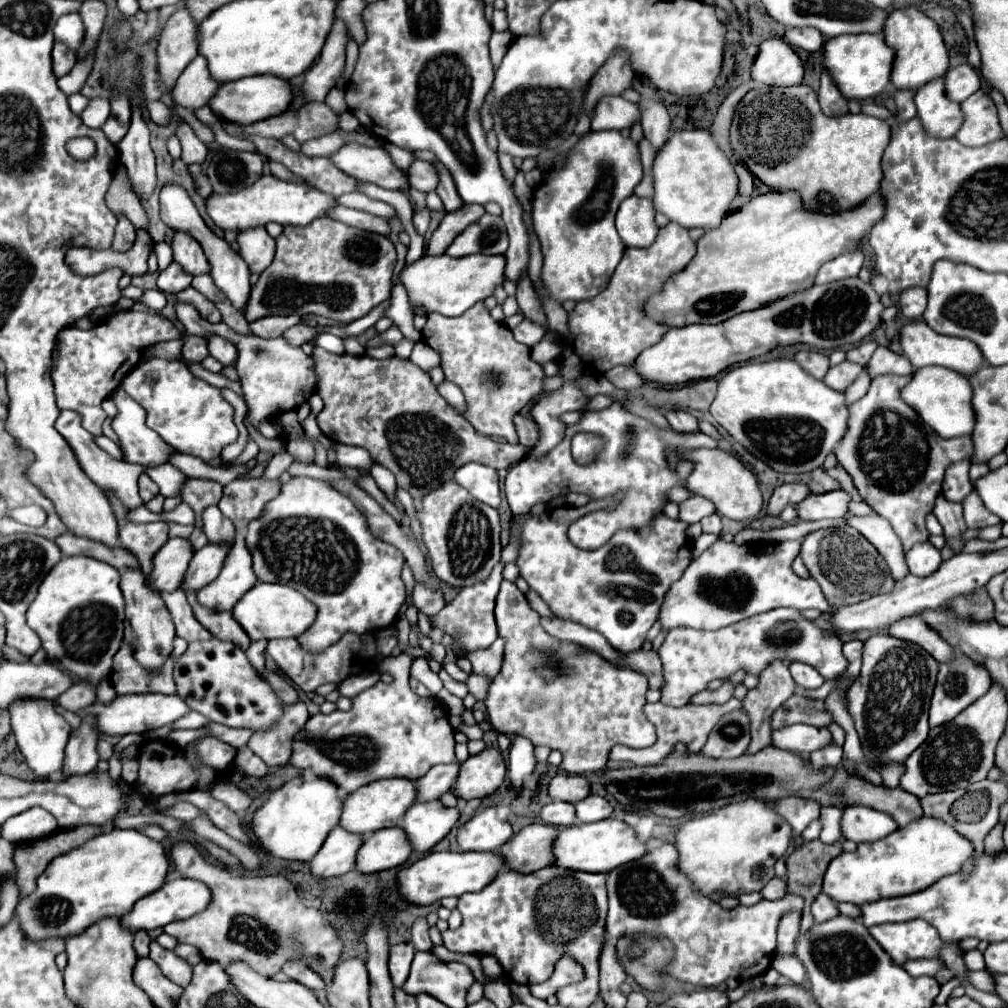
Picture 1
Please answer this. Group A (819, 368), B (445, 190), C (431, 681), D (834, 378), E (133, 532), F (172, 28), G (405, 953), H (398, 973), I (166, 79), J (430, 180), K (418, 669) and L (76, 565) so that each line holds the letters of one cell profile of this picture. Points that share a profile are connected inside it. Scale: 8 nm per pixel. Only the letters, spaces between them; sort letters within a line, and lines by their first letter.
A
B
C K
D
E
F I
G H
J
L

